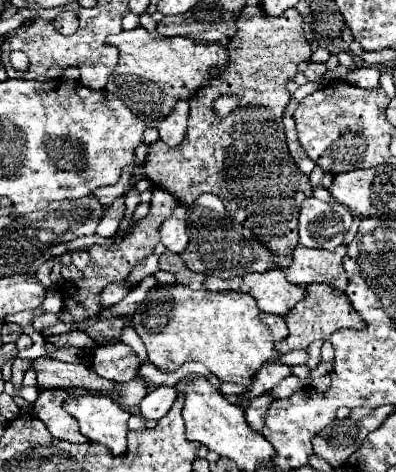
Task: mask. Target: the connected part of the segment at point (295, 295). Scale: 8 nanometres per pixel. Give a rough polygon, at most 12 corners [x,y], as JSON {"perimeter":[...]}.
{"perimeter":[[282,269],[234,279],[208,275],[208,291],[242,291],[264,313],[286,315],[306,289]]}

